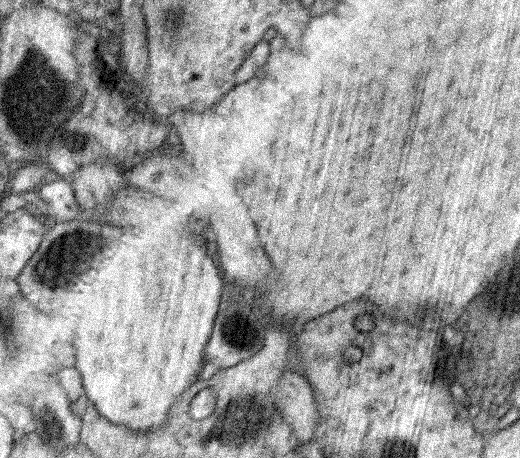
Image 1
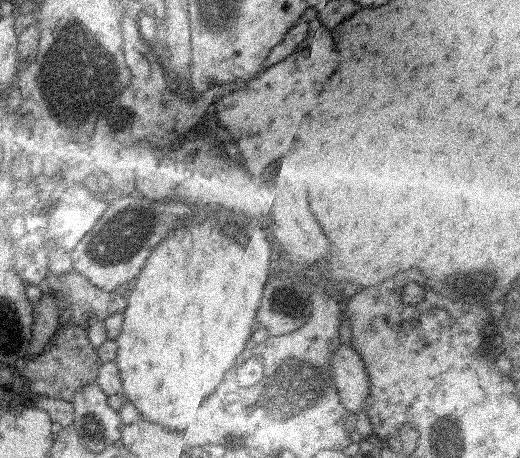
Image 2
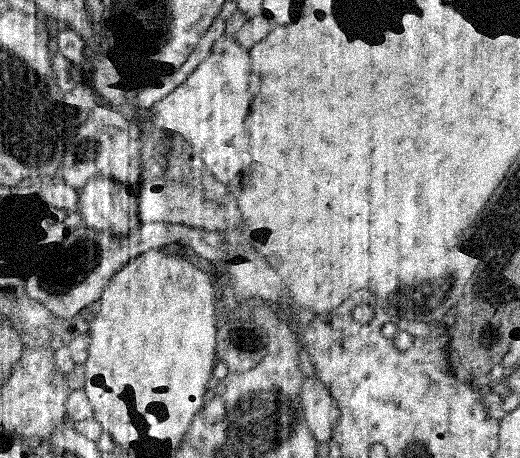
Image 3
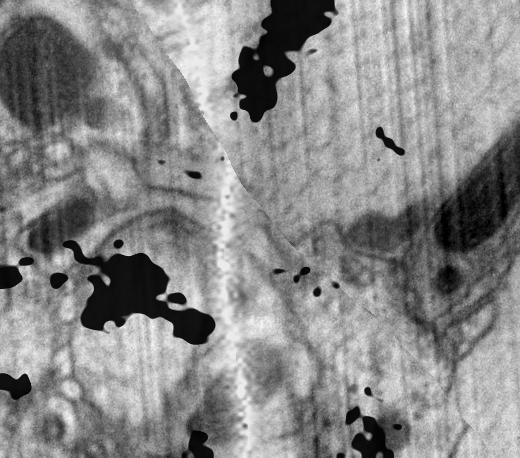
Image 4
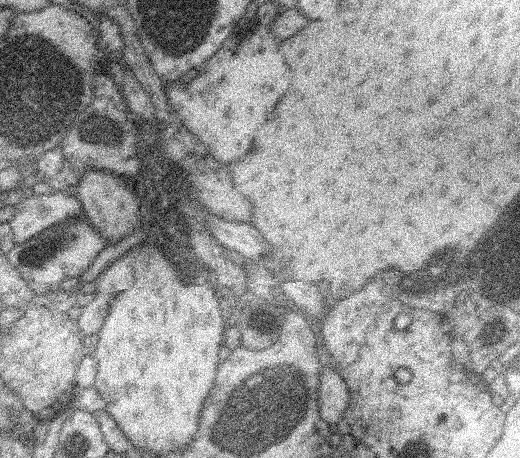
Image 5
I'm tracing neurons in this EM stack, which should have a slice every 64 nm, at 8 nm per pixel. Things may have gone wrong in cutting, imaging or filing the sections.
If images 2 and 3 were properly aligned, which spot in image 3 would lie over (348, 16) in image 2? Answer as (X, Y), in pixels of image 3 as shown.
(259, 39)

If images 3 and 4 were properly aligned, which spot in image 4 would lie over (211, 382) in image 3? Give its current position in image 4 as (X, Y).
(196, 351)

